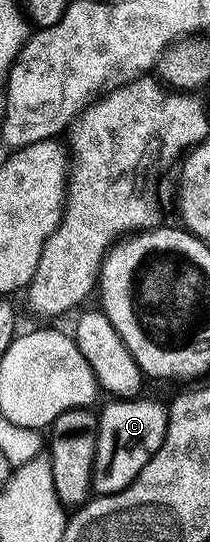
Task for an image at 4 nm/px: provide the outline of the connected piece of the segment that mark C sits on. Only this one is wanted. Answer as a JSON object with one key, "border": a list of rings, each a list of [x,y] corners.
{"border":[[[143,398],[115,399],[105,406],[103,411],[100,410],[92,467],[92,490],[96,494],[111,495],[127,487],[164,443],[168,429],[168,406],[153,399]]]}

